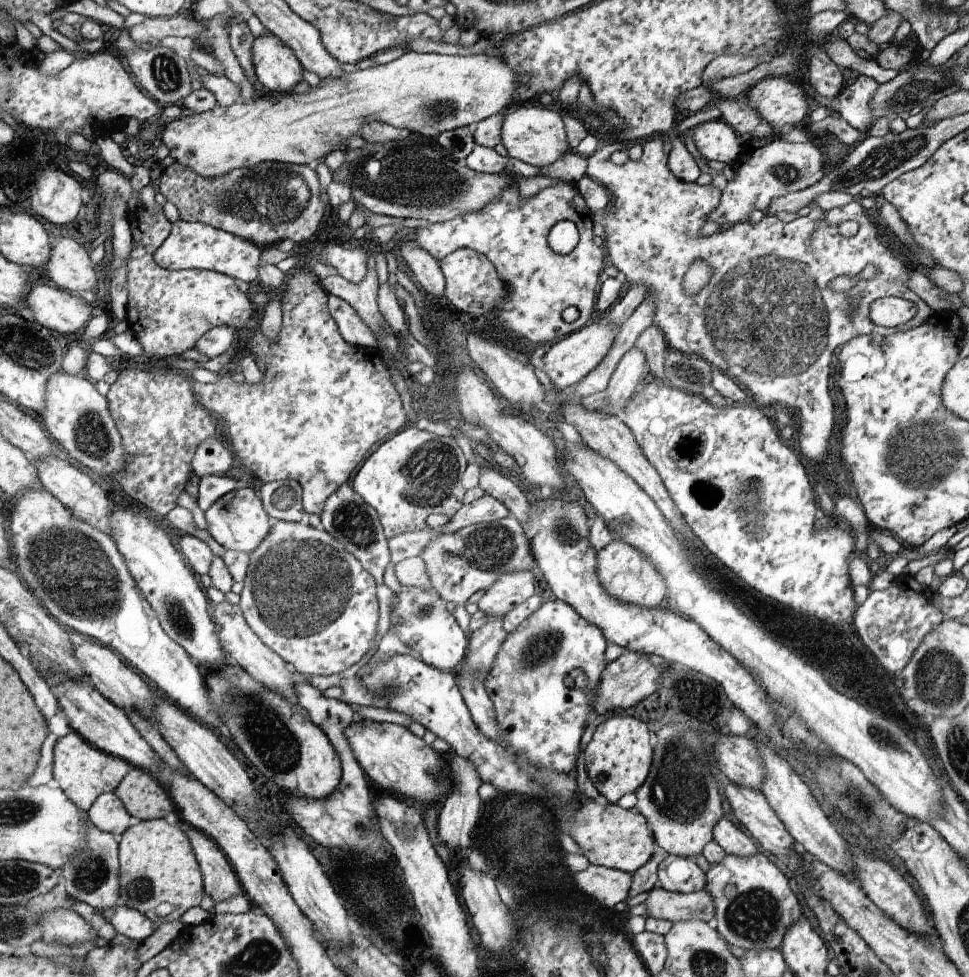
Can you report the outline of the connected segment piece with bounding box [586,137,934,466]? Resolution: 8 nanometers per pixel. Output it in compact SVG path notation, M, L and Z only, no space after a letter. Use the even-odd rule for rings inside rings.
M660 138L648 139L643 145L643 154L640 160L632 161L628 159L624 164L615 164L610 159L610 155L616 150L628 150L628 144L622 140L614 141L612 143L606 143L601 145L596 151L594 151L587 158L587 174L586 176L597 180L601 185L605 185L606 190L610 192L612 196L612 202L614 202L614 210L616 212L595 212L594 222L595 224L601 224L604 229L603 239L606 248L609 250L610 264L616 266L620 272L620 276L623 280L627 280L632 285L642 285L646 287L646 295L652 295L655 300L655 315L654 322L660 327L660 330L664 333L665 339L668 342L668 346L676 351L682 351L683 353L689 353L690 355L698 355L705 361L708 361L712 368L716 367L720 369L724 374L728 375L731 379L734 379L741 387L747 390L750 399L760 408L766 408L766 406L786 406L788 409L796 409L796 416L798 416L798 424L800 424L800 430L798 430L798 446L802 448L802 454L812 460L811 462L816 465L822 464L824 456L827 455L828 446L830 442L830 436L832 436L832 428L834 428L834 406L832 406L832 398L830 398L830 388L828 388L828 378L830 378L830 359L842 348L852 337L858 335L870 335L874 338L878 336L886 337L894 334L900 330L905 330L909 327L917 327L924 321L928 320L932 316L934 310L931 306L928 306L919 294L916 294L907 285L910 278L910 271L906 269L904 263L880 243L878 239L877 229L872 222L865 215L864 208L862 207L859 199L851 201L849 204L843 207L834 207L831 210L823 210L819 206L814 206L813 209L806 216L796 218L791 222L783 223L776 216L770 214L764 214L760 222L751 224L750 221L737 222L736 224L729 225L725 231L718 231L710 236L702 236L699 234L701 226L707 221L707 216L719 205L720 194L722 191L715 189L711 184L702 186L698 183L687 183L686 181L676 178L672 171L668 168L669 154L664 152L664 142ZM852 219L858 222L858 232L854 236L846 237L840 234L838 226L840 223ZM702 259L706 261L713 269L708 284L697 292L697 295L688 295L683 292L683 275L694 260ZM848 275L849 277L857 278L857 287L850 293L836 293L829 288L829 282L837 276ZM856 296L862 296L862 304L857 308L857 311L853 314L853 317L849 317L849 300L850 298L856 298ZM880 297L900 297L914 302L918 306L914 318L911 318L909 325L905 327L883 327L872 322L869 317L869 306L872 301Z

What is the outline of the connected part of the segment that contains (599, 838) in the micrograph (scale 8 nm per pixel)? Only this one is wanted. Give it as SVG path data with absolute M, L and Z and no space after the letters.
M594 800L583 802L569 821L572 837L584 851L584 857L592 865L604 865L634 873L647 863L655 851L655 836L647 818L633 809L625 809L617 803L600 806Z

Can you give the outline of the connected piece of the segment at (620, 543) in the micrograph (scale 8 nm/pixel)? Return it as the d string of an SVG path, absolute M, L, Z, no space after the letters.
M613 539L598 552L599 581L619 601L653 609L665 604L667 584L653 562L635 546L622 539Z

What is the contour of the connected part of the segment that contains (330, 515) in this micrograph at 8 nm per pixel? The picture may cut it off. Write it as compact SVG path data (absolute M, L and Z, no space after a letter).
M345 482L328 496L319 516L320 528L337 538L360 561L362 567L374 576L376 582L382 584L386 565L391 560L387 536L378 513L354 490L353 484Z

